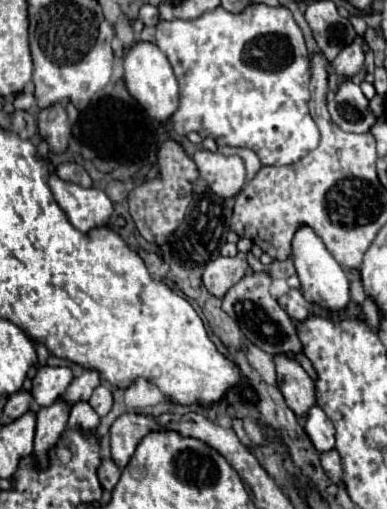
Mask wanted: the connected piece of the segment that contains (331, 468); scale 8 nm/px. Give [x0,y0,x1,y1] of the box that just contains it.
[321,449,343,487]

